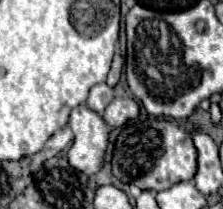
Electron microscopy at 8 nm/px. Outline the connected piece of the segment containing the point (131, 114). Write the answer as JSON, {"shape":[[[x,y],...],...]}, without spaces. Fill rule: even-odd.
{"shape":[[[114,98],[106,106],[102,120],[106,124],[110,124],[112,128],[116,128],[116,126],[124,126],[128,120],[132,120],[136,116],[138,116],[138,104],[132,98]]]}

